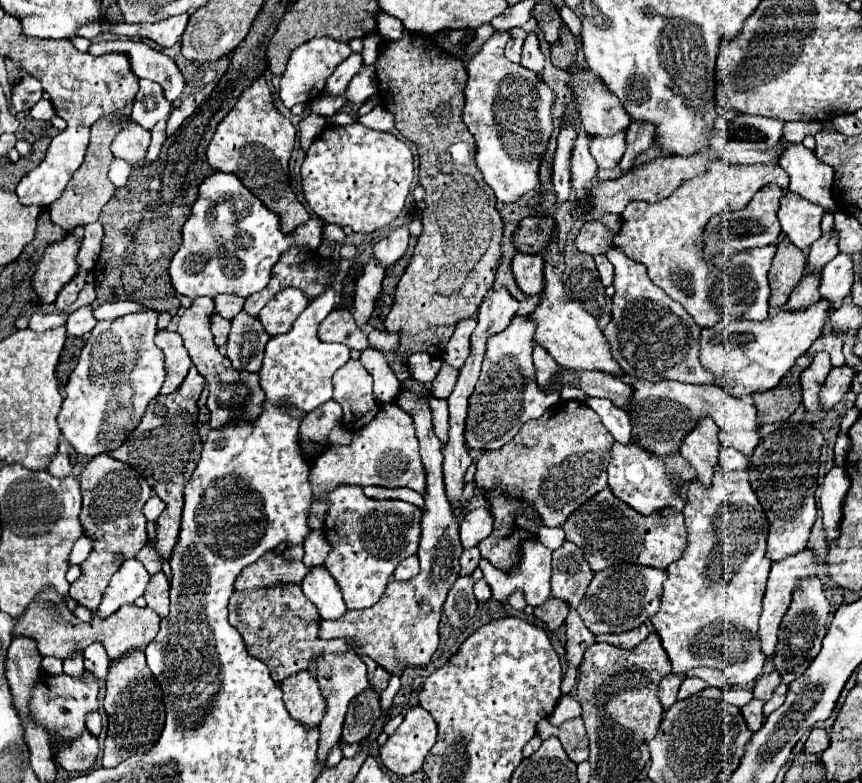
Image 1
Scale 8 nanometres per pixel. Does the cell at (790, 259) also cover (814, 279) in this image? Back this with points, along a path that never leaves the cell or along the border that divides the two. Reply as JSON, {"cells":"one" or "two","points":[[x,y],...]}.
{"cells":"two","points":[[784,307],[790,294],[800,283],[805,273]]}

